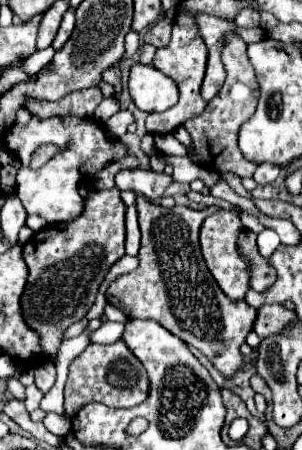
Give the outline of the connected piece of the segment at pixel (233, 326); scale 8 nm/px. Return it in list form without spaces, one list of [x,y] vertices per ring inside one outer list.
[[[139,194],[135,206],[141,226],[141,262],[135,272],[119,276],[109,286],[109,304],[119,308],[127,318],[157,320],[163,328],[171,330],[171,334],[199,348],[225,378],[233,378],[243,364],[239,346],[253,330],[257,310],[247,306],[245,300],[227,298],[201,256],[199,228],[207,216],[221,208],[209,206],[205,210],[193,210],[179,204],[163,208]]]

